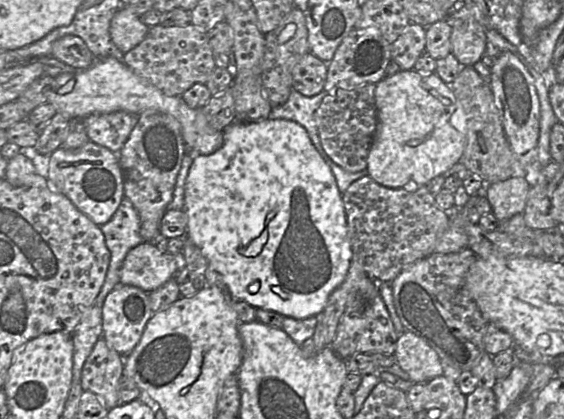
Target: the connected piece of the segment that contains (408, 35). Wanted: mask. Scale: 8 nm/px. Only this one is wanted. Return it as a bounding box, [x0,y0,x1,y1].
[391,23,426,70]

